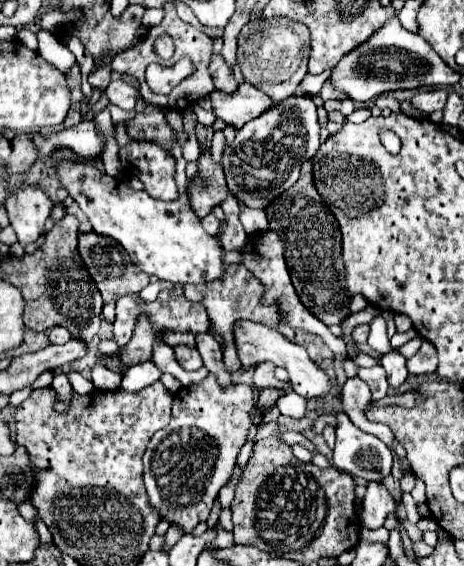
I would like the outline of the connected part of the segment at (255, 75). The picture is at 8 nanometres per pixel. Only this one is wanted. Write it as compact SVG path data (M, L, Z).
M260 18L248 22L238 38L238 64L242 76L256 88L264 90L274 102L296 94L300 82L308 74L310 30L306 24L288 18Z

